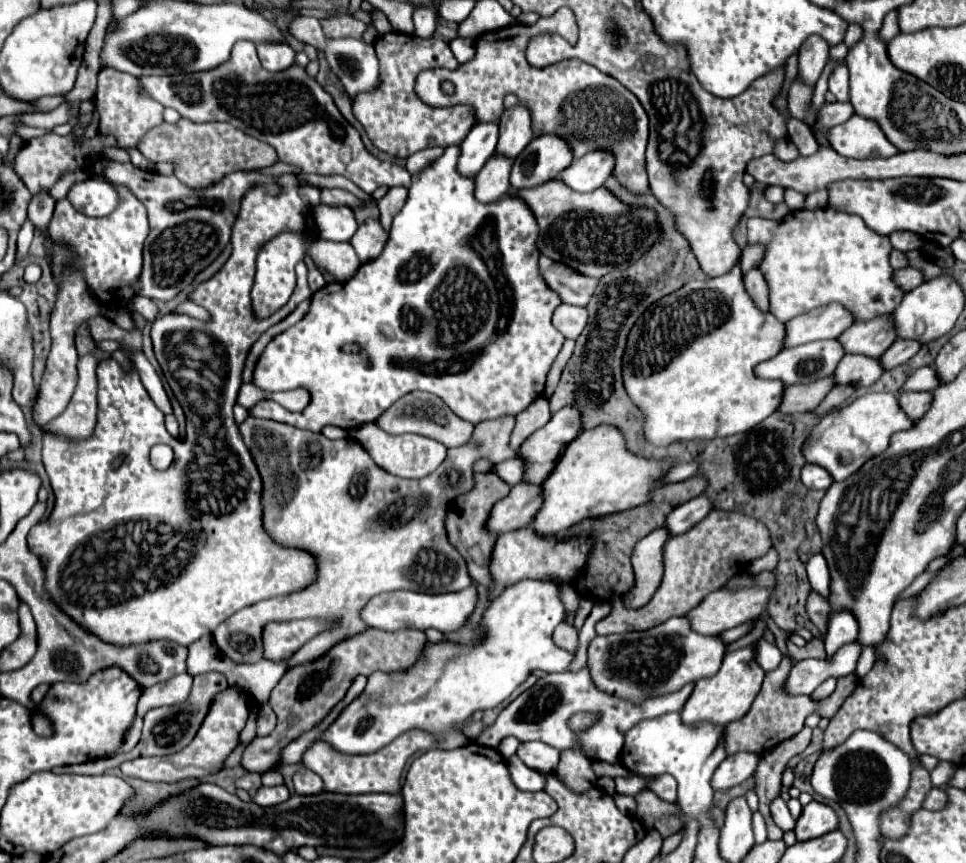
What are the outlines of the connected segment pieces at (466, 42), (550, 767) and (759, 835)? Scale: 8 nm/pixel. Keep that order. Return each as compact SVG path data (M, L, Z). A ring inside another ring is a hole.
M455 38L449 46L451 46L455 58L459 60L459 64L465 64L471 56L475 56L475 44L473 44L473 38Z
M521 742L517 756L531 768L541 774L553 772L559 764L559 750L543 744L543 742Z
M759 811L753 814L752 826L755 836L755 843L760 844L767 840L767 827L765 820Z

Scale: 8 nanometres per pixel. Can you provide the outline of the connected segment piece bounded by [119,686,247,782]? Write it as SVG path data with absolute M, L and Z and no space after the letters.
M229 686L225 692L220 692L215 696L210 705L209 714L203 726L199 728L197 736L181 752L171 754L171 756L135 758L135 760L123 762L119 768L125 776L151 780L151 782L179 782L183 778L205 778L223 768L223 762L239 744L239 736L235 736L235 728L243 728L245 722L247 722L247 702L237 688Z

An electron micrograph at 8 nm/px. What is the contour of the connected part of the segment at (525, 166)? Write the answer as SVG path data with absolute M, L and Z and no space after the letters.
M541 134L535 136L523 154L515 158L511 170L511 186L515 190L527 186L539 186L551 178L559 178L559 174L573 162L571 146L555 136L555 134Z

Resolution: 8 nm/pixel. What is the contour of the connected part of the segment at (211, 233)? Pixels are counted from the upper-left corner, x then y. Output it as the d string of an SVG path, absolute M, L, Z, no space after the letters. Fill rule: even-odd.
M109 162L105 178L109 182L123 184L125 188L129 188L135 194L135 198L139 198L147 208L151 232L143 248L143 270L133 290L137 296L147 296L163 302L175 298L183 288L187 288L193 276L201 272L205 266L209 266L229 244L231 230L239 214L241 198L247 194L251 186L261 186L271 196L277 196L281 192L281 186L275 182L275 176L259 172L229 174L229 178L223 178L223 182L217 182L215 186L203 192L183 186L183 182L179 182L173 176L159 176L157 172L127 168L127 164L121 162ZM185 200L189 200L189 204L171 204Z

